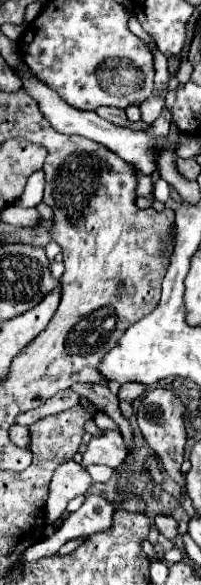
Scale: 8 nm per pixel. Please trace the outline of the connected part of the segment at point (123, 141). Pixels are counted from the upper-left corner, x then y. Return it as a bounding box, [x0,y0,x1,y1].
[19,67,169,175]

